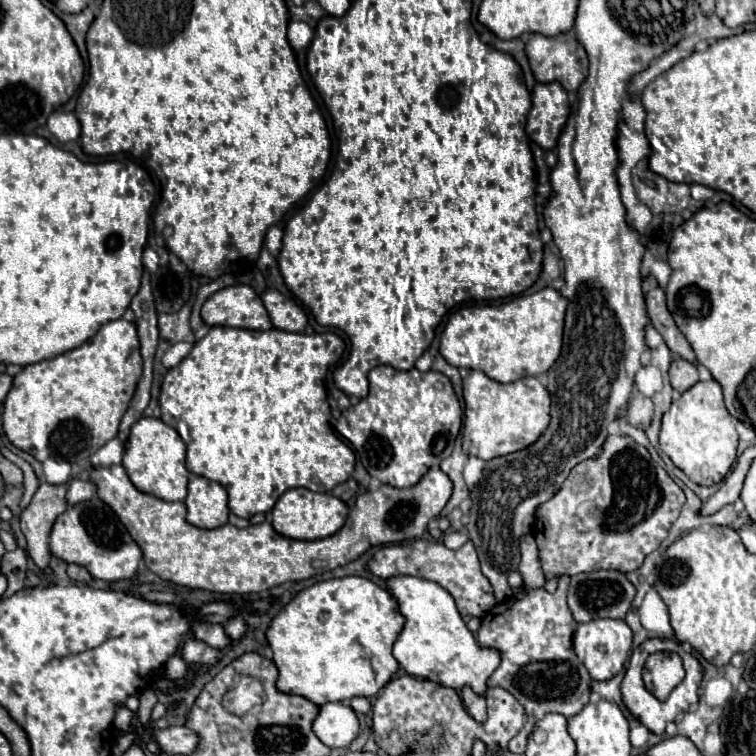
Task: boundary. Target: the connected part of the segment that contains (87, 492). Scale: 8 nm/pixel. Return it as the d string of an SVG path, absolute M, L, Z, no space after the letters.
M72 479L70 487L68 487L68 503L80 503L80 501L88 501L90 497L96 495L96 483L94 481L82 481L82 479Z

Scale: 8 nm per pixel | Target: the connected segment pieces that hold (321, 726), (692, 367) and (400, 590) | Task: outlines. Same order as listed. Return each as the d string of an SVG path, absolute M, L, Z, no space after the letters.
M326 703L314 719L314 733L330 749L348 747L358 735L358 717L352 707L342 703Z
M682 357L674 359L670 365L670 383L676 391L684 393L686 389L690 389L694 383L698 383L698 367L696 363L690 363Z
M394 577L386 581L390 593L398 599L398 609L406 617L406 625L394 643L394 657L408 675L422 677L450 689L462 691L470 687L476 695L484 695L488 677L500 665L500 653L494 647L482 647L462 621L452 595L434 581L420 577Z

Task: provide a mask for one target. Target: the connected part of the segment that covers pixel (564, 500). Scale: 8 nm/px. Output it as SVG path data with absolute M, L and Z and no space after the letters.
M608 435L602 449L598 451L598 457L590 457L578 463L558 493L554 493L552 499L536 509L532 535L540 551L544 577L552 579L598 569L618 569L620 573L640 569L646 555L656 551L662 539L666 539L668 529L678 517L684 501L684 491L658 463L652 461L646 447L638 445L628 435Z

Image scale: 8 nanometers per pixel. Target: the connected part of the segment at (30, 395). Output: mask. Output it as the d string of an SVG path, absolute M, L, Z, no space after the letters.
M124 319L110 321L102 325L100 331L88 343L54 359L26 365L14 377L14 385L4 401L4 413L2 413L4 433L12 441L12 445L34 455L38 461L46 461L48 457L68 463L88 459L88 455L96 453L104 443L116 437L120 419L128 409L128 403L134 395L140 375L142 375L142 357L136 325Z

